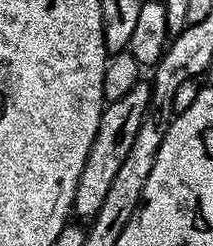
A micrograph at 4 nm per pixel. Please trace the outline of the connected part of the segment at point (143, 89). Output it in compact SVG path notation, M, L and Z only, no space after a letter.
M139 80L128 92L128 96L120 96L120 100L109 103L100 116L100 128L96 128L96 140L92 140L92 148L88 148L88 160L84 160L84 172L80 172L80 180L76 184L73 213L85 220L92 220L96 212L100 212L100 204L104 204L106 193L116 177L120 163L128 157L132 148L132 140L136 140L136 132L146 119L146 109L150 103L150 82Z

